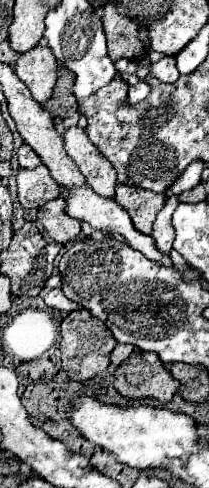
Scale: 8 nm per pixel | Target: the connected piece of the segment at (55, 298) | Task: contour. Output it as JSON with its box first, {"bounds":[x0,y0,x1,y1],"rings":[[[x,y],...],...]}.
{"bounds":[45,288,79,312],"rings":[[[53,288],[53,290],[45,296],[45,304],[51,306],[51,308],[57,308],[57,310],[61,310],[61,312],[73,312],[73,310],[79,308],[79,304],[73,302],[73,300],[69,300],[69,298],[63,294],[61,288]]]}

